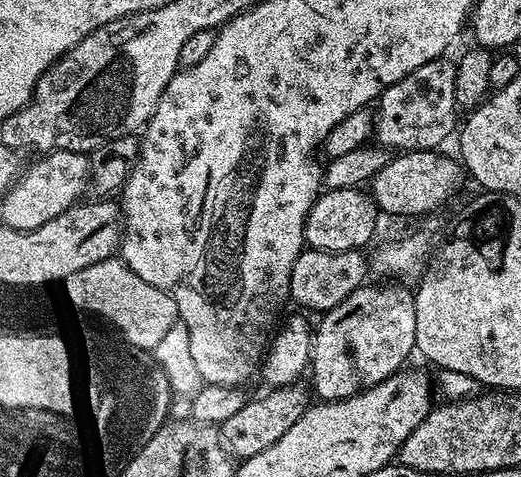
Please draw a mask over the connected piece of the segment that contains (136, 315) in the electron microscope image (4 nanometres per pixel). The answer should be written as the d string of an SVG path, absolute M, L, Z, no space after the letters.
M105 264L105 266L86 267L79 270L77 278L68 276L65 281L65 293L73 298L77 304L93 308L109 318L113 318L119 326L127 328L131 334L130 341L134 344L134 349L153 350L161 339L165 337L176 321L178 312L176 302L170 293L161 291L160 288L149 288L147 284L139 282L135 276L119 268L117 264Z

